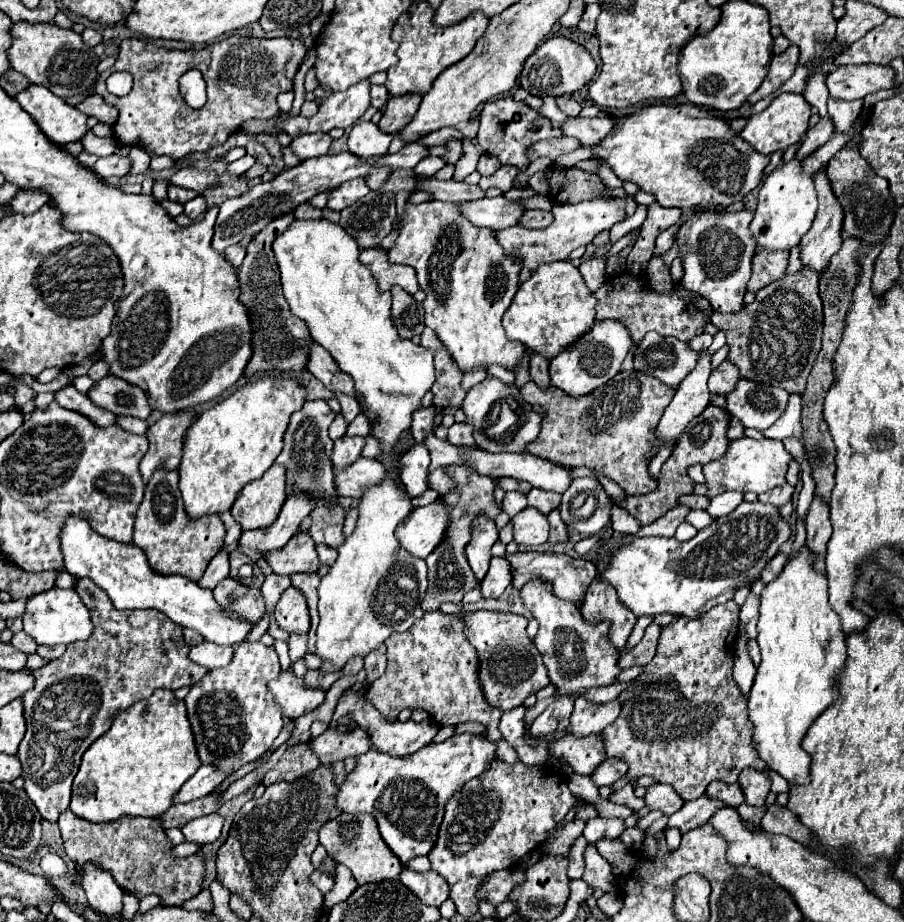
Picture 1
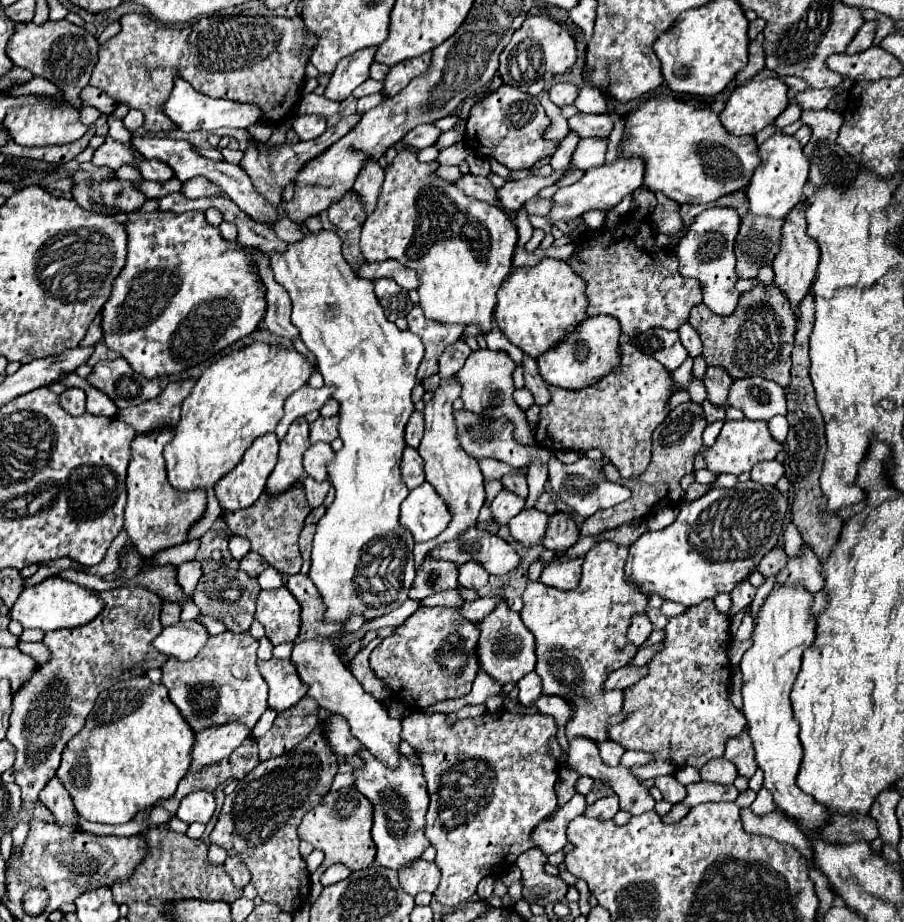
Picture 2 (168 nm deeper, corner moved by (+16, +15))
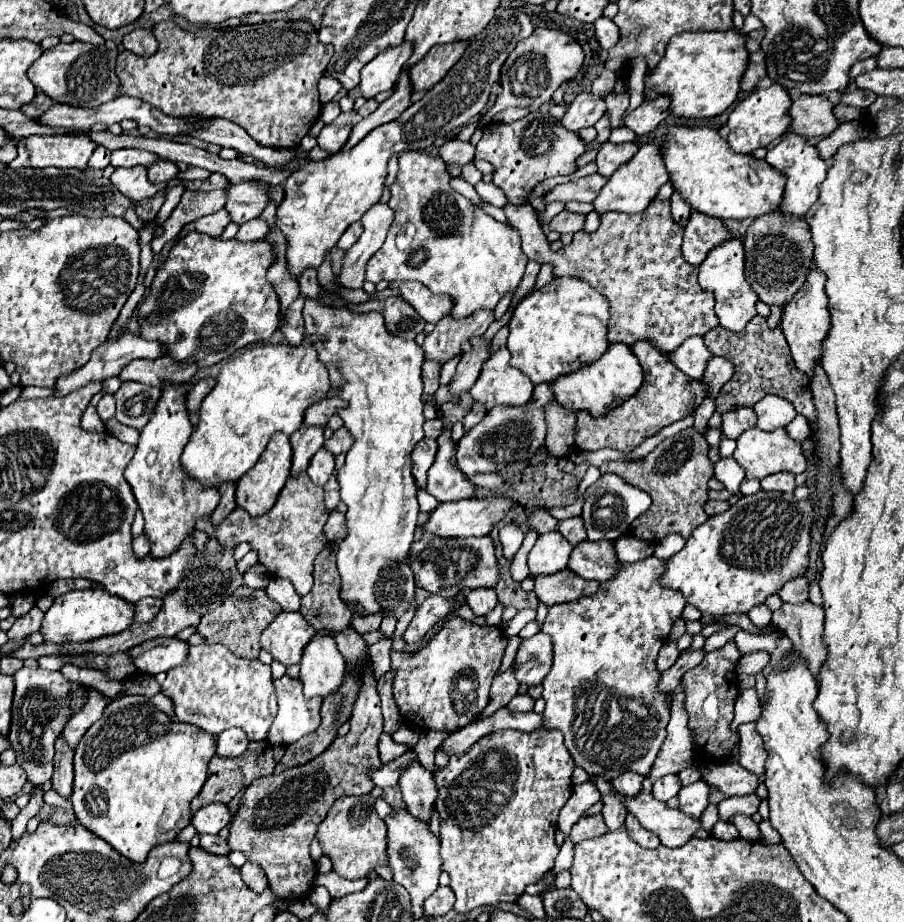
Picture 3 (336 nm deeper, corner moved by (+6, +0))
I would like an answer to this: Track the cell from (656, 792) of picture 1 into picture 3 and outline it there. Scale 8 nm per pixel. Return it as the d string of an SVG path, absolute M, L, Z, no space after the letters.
M698 780L690 786L684 786L678 792L678 800L680 800L682 812L686 812L688 816L694 816L694 818L700 818L708 806L708 784Z

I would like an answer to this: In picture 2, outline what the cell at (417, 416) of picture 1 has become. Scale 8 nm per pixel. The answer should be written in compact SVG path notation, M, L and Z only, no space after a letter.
M414 411L408 425L406 425L406 443L408 443L408 447L418 449L420 439L422 439L422 429L424 429L424 417L422 417L422 413Z

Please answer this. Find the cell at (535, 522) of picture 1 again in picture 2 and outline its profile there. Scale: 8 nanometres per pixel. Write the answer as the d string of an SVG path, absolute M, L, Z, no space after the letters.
M526 509L512 517L508 527L512 531L512 537L524 547L538 547L542 545L542 539L546 535L548 517L538 509Z

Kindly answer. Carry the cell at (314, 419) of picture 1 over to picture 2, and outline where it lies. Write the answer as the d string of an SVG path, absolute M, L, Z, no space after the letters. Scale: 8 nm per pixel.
M304 385L302 389L298 389L296 393L292 393L284 405L284 417L276 427L276 435L278 439L284 437L284 433L288 431L290 423L314 409L320 409L324 405L324 401L328 401L332 397L332 387L320 387L320 389L312 389L310 385Z

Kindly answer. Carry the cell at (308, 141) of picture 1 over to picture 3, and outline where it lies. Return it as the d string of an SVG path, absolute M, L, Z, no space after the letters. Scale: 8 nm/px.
M328 124L328 126L324 126L320 130L320 134L316 136L316 140L318 140L318 146L322 150L326 150L328 154L334 154L334 152L338 152L346 144L348 134L350 134L350 126Z

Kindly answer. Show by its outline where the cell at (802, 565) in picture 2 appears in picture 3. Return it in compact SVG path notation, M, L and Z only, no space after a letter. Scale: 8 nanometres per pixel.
M810 600L802 604L784 602L776 612L772 612L772 622L782 628L794 648L808 660L812 674L818 676L818 670L826 658L826 646L822 644L822 606L816 606Z

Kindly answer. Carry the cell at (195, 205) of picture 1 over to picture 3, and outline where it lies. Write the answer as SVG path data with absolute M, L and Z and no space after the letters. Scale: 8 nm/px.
M248 182L228 184L224 192L226 192L224 208L226 212L230 212L230 220L236 224L244 224L246 220L258 218L258 214L270 202L270 196L266 190Z

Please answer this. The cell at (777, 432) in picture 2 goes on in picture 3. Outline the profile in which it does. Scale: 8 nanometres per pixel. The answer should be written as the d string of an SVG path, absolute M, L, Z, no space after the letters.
M796 416L786 428L786 432L788 436L792 436L792 440L798 440L798 444L804 444L810 438L810 424L804 416Z

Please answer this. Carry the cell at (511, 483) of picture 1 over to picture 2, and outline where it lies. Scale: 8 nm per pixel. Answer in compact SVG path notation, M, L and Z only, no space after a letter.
M512 473L512 475L506 475L502 477L502 485L504 489L516 493L518 497L526 499L528 497L528 485L526 485L526 477L520 475L520 473Z

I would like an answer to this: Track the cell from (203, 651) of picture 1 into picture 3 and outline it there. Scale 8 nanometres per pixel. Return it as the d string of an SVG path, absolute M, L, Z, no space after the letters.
M154 638L130 648L134 664L144 674L168 672L174 666L186 662L190 644L180 638Z

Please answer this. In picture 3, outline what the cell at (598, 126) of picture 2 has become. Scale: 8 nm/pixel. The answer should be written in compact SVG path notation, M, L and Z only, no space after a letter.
M604 142L598 150L596 156L596 164L598 164L598 174L602 176L610 176L618 166L622 166L624 162L628 162L634 154L638 152L638 146L632 142L626 144L612 144L612 142Z

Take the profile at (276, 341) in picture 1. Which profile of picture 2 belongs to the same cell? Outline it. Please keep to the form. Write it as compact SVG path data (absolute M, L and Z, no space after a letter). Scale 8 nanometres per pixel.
M360 113L346 115L346 117L342 117L342 119L338 121L338 125L328 127L320 137L316 137L316 139L312 139L312 141L300 141L300 143L296 143L296 145L284 143L284 145L274 147L274 149L268 149L268 151L260 151L260 149L258 149L260 143L254 141L254 139L250 139L250 145L248 145L248 149L246 149L246 153L244 153L242 161L240 161L240 167L248 173L248 177L250 177L252 183L256 185L258 193L262 193L262 195L264 195L268 201L272 201L274 205L278 205L278 203L280 203L280 193L282 193L284 185L286 185L286 183L292 183L292 179L298 175L298 171L304 167L304 163L310 161L312 157L318 157L318 155L324 153L332 143L336 143L340 137L344 137L344 135L360 121L360 117L362 117Z

